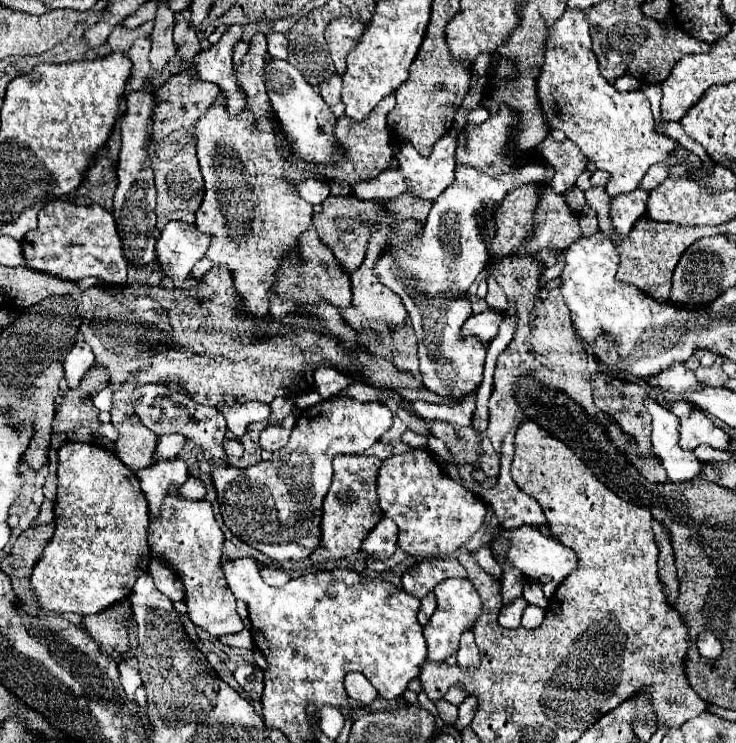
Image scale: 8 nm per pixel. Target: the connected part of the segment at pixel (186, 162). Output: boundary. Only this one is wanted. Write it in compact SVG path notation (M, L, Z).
M184 71L180 75L174 75L168 79L164 87L156 91L158 107L156 107L156 121L152 131L152 143L148 149L154 177L156 177L156 189L158 189L158 203L156 203L156 215L158 215L158 229L162 229L168 221L196 221L196 211L204 197L204 179L200 173L198 157L196 157L196 135L194 125L198 123L200 115L204 115L212 103L220 97L220 87L214 83L200 81L194 71Z

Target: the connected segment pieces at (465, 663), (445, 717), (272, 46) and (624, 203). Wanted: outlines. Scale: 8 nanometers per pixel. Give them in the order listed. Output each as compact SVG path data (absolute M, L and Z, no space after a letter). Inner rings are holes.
M464 633L462 641L460 641L460 649L458 649L458 667L462 669L470 669L470 667L478 667L480 665L480 651L474 643L474 633Z
M440 699L440 701L436 701L436 707L438 707L440 719L442 719L446 725L456 725L456 721L458 721L458 707L456 707L456 705Z
M268 33L268 55L274 59L288 59L288 39L282 33Z
M636 189L628 195L618 195L612 201L612 221L620 235L626 235L632 229L636 217L646 213L646 199L648 193L644 189Z

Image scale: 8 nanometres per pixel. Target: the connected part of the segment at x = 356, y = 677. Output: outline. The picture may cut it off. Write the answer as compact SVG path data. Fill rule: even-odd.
M350 673L346 675L346 693L350 699L354 701L360 701L364 705L370 705L378 699L378 691L370 685L370 681L362 675L362 673Z

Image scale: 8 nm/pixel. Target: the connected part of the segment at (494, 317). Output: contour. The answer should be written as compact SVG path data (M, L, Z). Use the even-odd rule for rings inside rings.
M486 309L478 315L472 315L466 325L464 325L464 335L476 335L482 343L490 343L496 335L498 329L502 325L502 321L508 315L504 311L496 311L496 309Z

